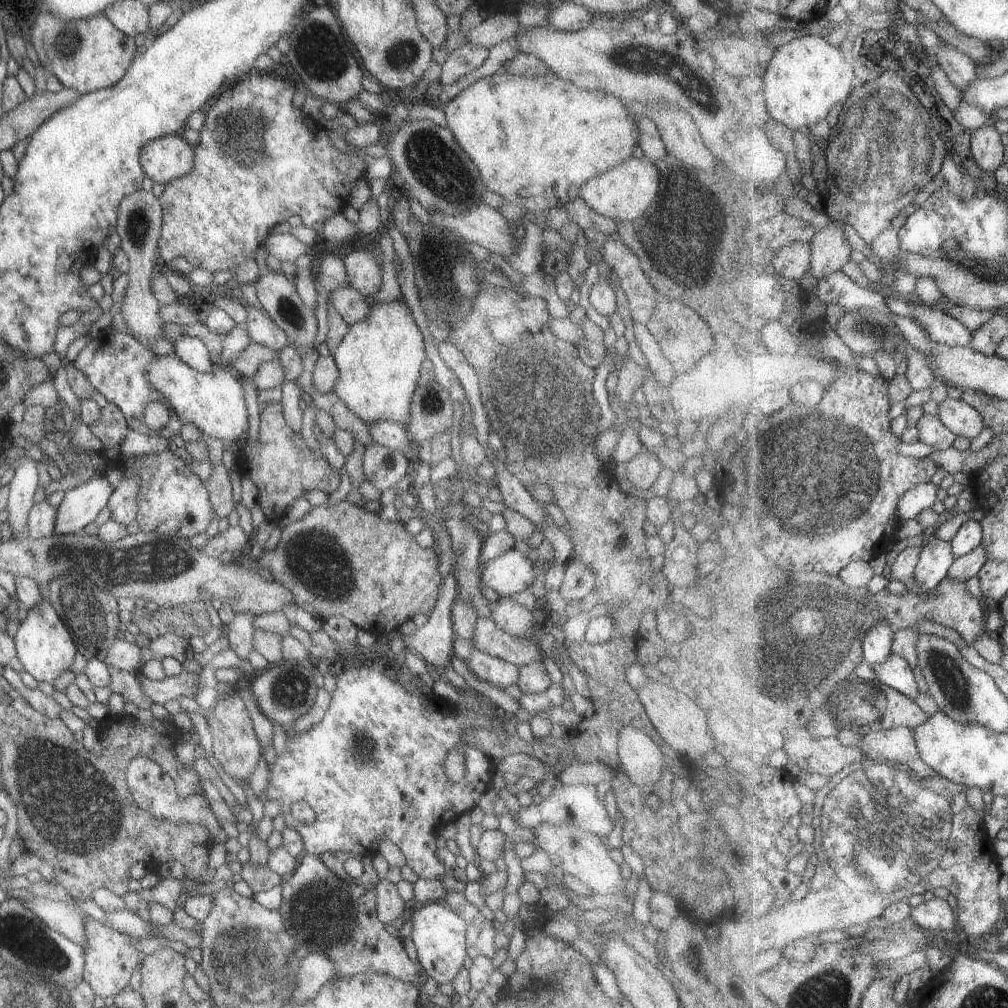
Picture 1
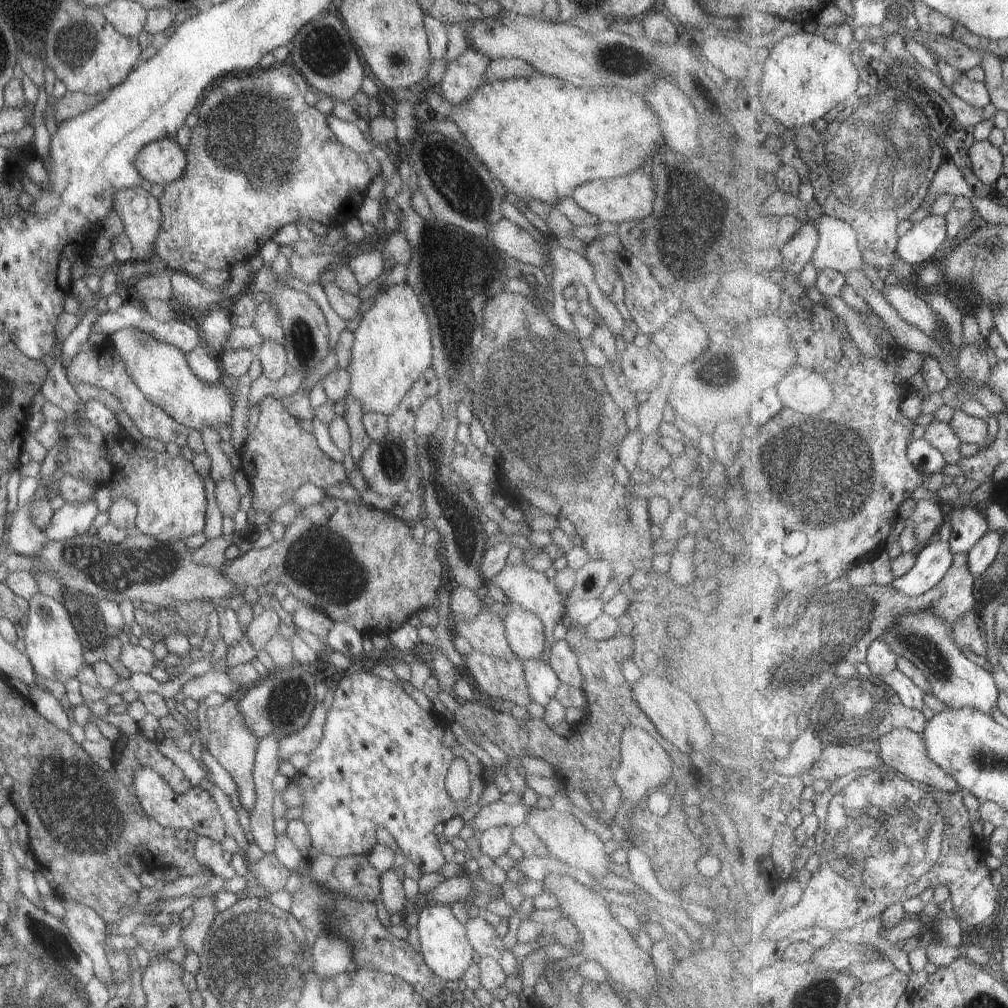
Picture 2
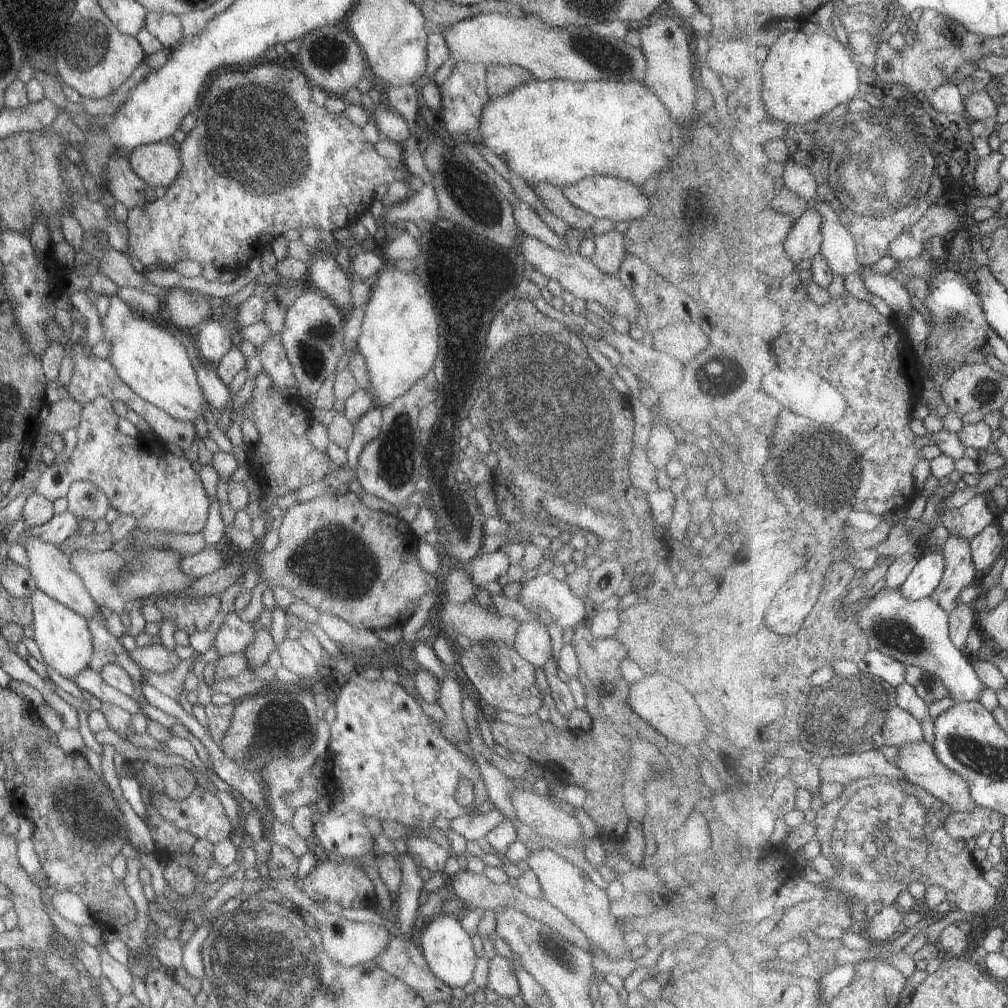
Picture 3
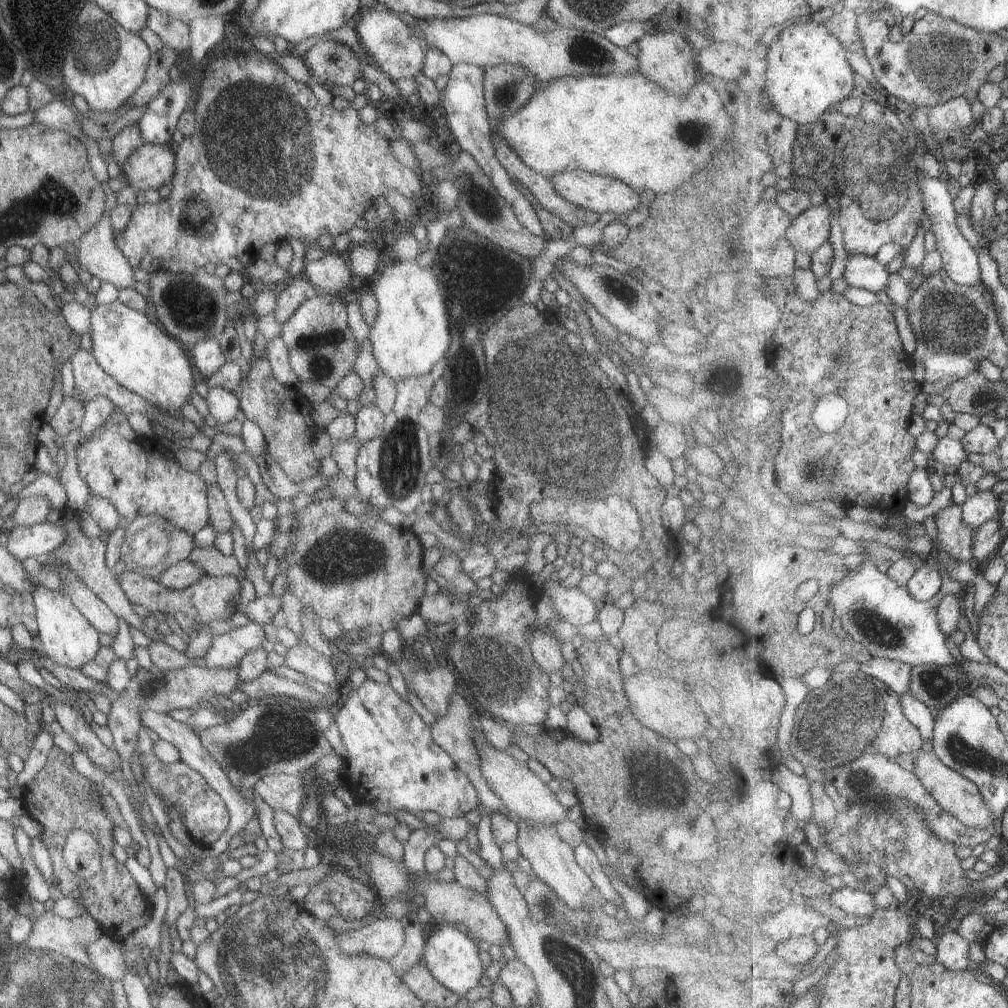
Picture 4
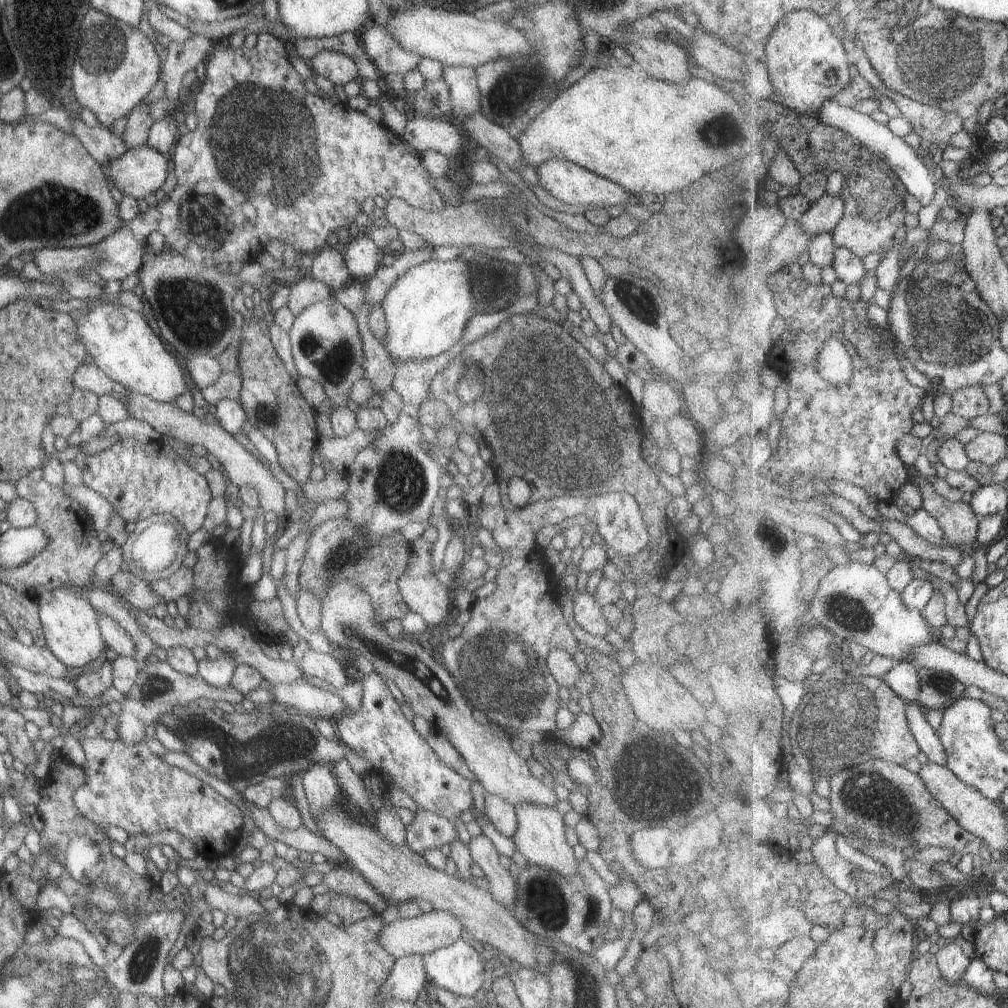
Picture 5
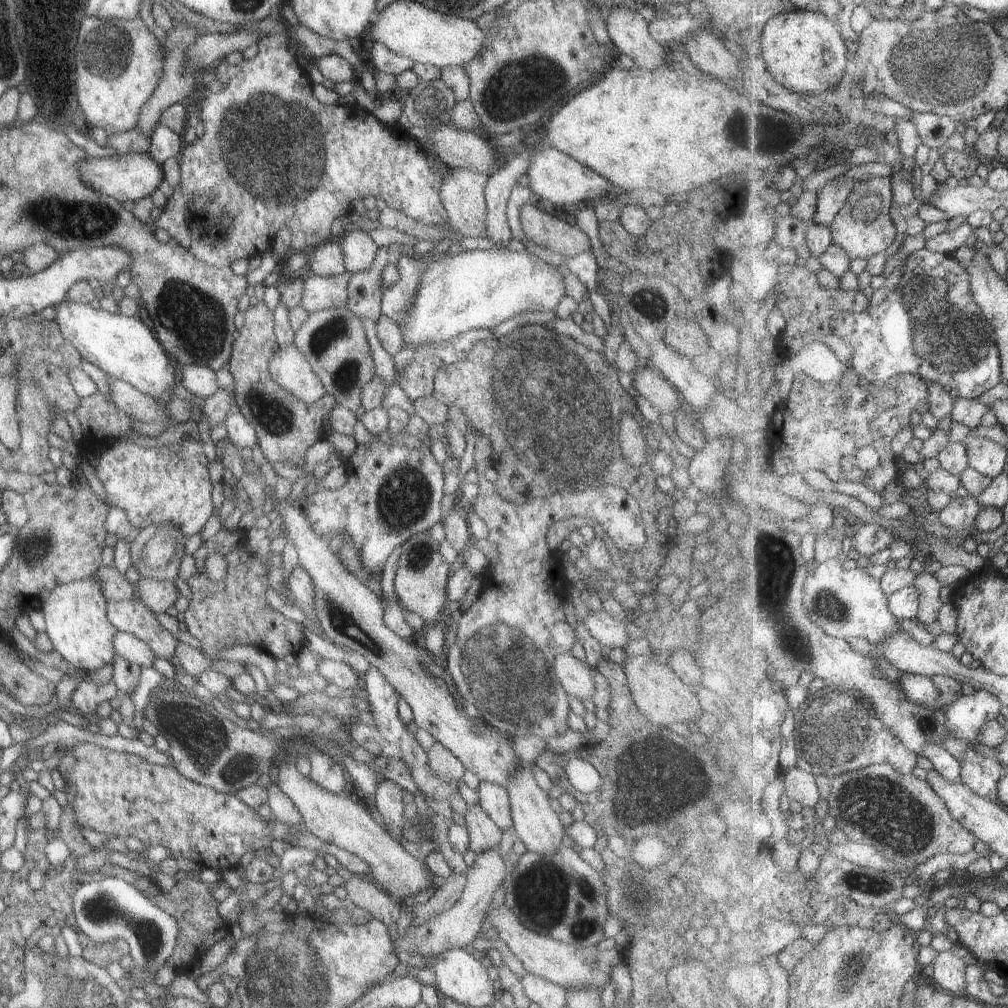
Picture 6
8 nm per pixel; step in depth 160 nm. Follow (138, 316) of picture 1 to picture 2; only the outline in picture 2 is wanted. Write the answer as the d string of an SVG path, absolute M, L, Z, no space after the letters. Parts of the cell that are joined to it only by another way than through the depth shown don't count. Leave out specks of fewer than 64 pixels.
M137 185L115 190L112 209L123 224L122 232L132 244L136 262L147 260L153 255L153 239L160 221L158 200Z

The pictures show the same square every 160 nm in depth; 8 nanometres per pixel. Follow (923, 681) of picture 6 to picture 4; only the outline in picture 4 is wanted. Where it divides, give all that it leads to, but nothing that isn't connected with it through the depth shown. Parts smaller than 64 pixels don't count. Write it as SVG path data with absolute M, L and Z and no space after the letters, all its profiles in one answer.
M873 657L861 664L860 670L889 685L897 694L903 696L910 692L914 665Z

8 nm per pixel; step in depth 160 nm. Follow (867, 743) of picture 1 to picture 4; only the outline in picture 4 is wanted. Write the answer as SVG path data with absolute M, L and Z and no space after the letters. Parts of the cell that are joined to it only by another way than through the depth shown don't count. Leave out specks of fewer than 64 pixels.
M932 750L929 753L919 751L915 755L915 774L922 780L925 788L936 798L940 805L953 817L958 818L965 826L976 829L988 829L995 826L995 816L985 802L979 787L965 775L959 774L952 767L938 758Z

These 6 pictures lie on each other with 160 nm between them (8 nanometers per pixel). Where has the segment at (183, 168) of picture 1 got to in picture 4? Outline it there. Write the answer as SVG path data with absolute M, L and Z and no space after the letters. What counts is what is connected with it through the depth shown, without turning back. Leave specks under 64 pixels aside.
M143 143L138 146L122 164L120 168L121 178L125 186L131 186L132 190L157 190L162 184L169 184L174 169L174 154L165 145Z

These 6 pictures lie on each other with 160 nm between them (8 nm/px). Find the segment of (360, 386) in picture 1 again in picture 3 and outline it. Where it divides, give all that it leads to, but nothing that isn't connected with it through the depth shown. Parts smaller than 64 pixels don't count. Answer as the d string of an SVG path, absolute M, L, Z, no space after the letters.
M387 264L372 280L372 291L364 308L359 334L355 339L357 350L363 358L370 390L375 406L385 406L394 398L401 396L416 380L430 370L437 354L437 321L431 306L431 299L423 284L413 272L405 273Z

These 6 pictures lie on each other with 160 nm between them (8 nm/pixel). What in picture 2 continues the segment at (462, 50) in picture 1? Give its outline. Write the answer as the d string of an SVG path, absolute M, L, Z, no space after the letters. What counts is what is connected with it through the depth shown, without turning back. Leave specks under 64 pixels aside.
M467 47L453 62L447 63L436 90L452 105L466 101L484 83L489 59Z

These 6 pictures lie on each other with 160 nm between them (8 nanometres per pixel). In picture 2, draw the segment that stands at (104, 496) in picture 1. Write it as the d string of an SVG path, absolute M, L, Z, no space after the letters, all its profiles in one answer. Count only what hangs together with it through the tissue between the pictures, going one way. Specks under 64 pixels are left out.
M93 500L83 503L63 503L42 528L49 541L63 541L75 535L85 533L97 514Z

